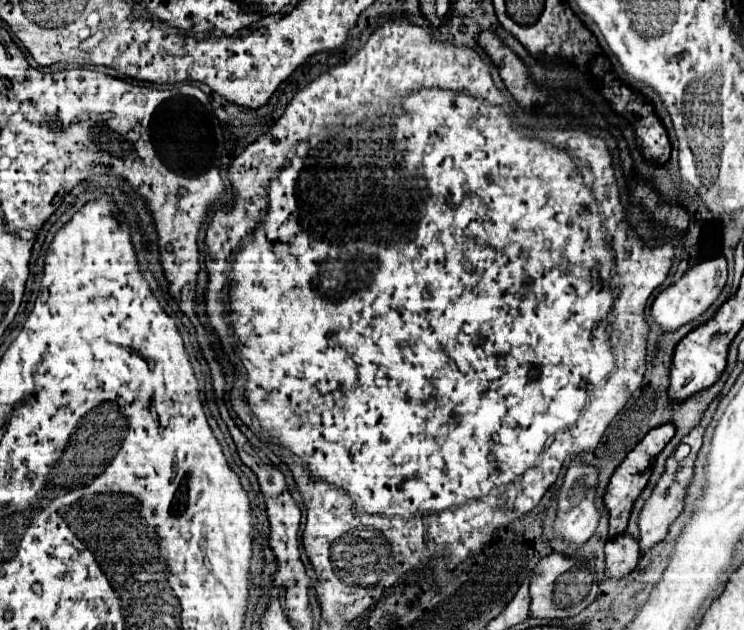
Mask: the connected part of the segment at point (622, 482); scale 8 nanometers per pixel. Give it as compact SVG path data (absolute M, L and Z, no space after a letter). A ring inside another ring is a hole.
M664 423L664 427L654 427L628 455L626 459L622 461L622 465L614 471L612 479L610 479L610 485L606 489L606 495L604 495L604 503L610 511L610 537L616 537L620 533L626 531L628 527L628 519L630 519L630 513L632 513L632 507L634 507L634 501L638 499L638 495L644 491L644 487L648 485L648 479L652 475L652 461L654 457L670 443L672 435L676 433L676 427L672 427L670 423Z

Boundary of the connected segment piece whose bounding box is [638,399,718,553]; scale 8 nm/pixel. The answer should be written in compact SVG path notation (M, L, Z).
M714 399L714 401L710 403L710 407L706 409L706 413L702 415L700 425L694 427L694 429L684 437L684 443L692 443L692 451L690 451L690 455L684 457L682 461L668 461L668 463L666 463L666 473L660 477L660 481L658 481L658 485L656 485L652 497L646 501L646 505L644 505L642 513L640 513L640 519L638 519L638 525L640 525L640 539L638 539L638 543L640 543L642 553L648 551L650 547L654 547L656 543L660 543L660 541L668 535L670 525L672 525L672 523L676 521L676 517L684 511L684 497L686 497L686 489L688 489L690 483L692 483L694 463L696 463L698 451L700 451L700 447L702 447L704 431L706 431L706 427L708 427L710 419L714 417L716 407L718 407L718 399Z

